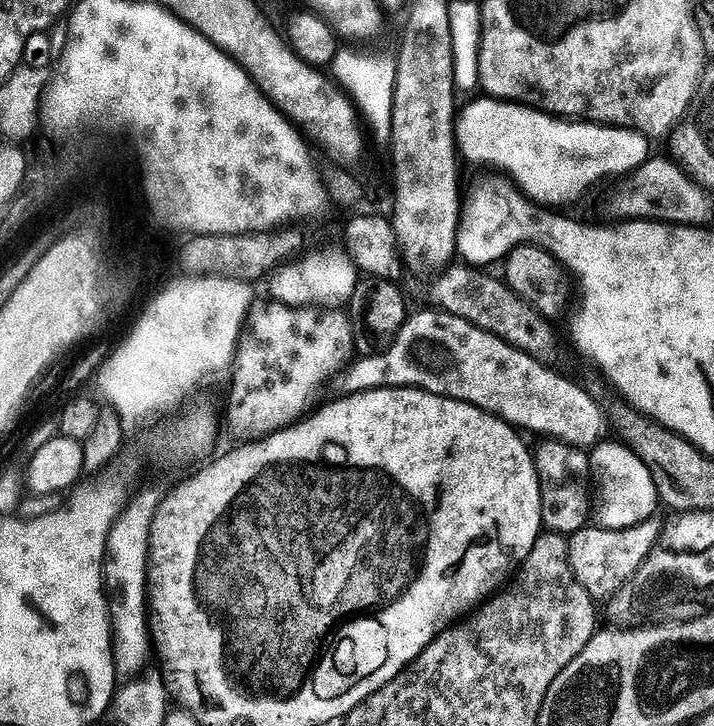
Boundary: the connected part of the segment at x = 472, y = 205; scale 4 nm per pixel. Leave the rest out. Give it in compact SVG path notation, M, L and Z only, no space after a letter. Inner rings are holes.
M490 172L466 188L466 197L457 232L457 251L469 265L484 268L509 255L515 248L532 245L551 249L550 232L560 224L561 213L533 204L511 177ZM552 212L552 213L550 213Z

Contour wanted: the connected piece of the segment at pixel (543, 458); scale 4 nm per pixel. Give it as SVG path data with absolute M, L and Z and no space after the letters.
M549 439L546 443L549 444L542 445L534 452L536 474L540 483L541 516L544 528L549 533L567 538L572 533L589 527L594 512L594 496L591 491L588 493L590 456L585 449L572 447L557 439Z

